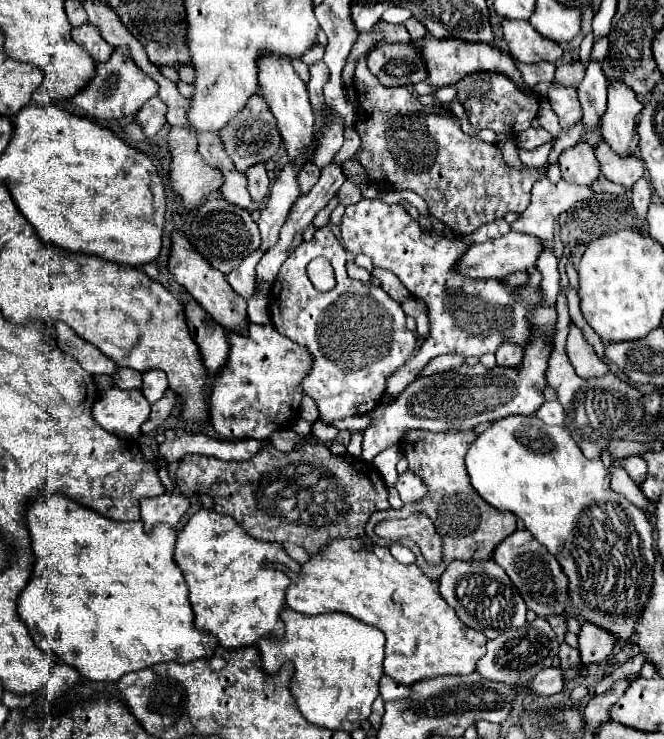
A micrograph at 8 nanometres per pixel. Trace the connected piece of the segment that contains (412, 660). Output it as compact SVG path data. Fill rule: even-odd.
M345 538L345 540L333 540L323 554L311 556L307 564L301 566L303 574L291 574L291 584L285 592L285 602L291 610L301 614L323 614L323 612L345 612L369 626L379 628L385 638L385 662L383 672L391 680L403 686L411 686L425 678L445 676L445 674L471 674L475 672L475 662L483 656L487 638L483 634L471 630L465 626L455 610L443 600L439 594L439 584L429 580L417 564L401 564L397 562L387 546L373 546L365 548L359 540Z

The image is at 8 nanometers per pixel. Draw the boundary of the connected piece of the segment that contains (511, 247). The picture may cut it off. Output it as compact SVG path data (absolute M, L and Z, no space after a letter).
M509 232L503 238L497 238L495 242L485 242L485 244L473 244L473 246L469 246L467 252L459 258L455 270L461 276L475 278L475 280L489 280L489 278L497 278L499 280L499 278L509 276L513 272L521 272L521 270L533 268L541 250L543 250L543 244L541 244L539 238L529 236L529 234Z

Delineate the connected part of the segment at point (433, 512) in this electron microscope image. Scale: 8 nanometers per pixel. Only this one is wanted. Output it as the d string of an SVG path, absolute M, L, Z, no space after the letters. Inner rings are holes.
M411 430L403 440L401 448L403 454L409 460L409 470L423 478L423 484L427 486L427 498L423 502L407 502L403 508L395 510L383 510L375 512L367 522L367 534L371 534L373 540L385 540L375 534L375 526L381 520L387 518L407 518L413 512L425 512L437 532L443 538L443 562L451 564L453 560L491 560L491 554L495 552L495 546L503 542L511 532L517 530L517 518L511 512L499 512L491 504L483 502L475 490L471 490L471 482L465 472L465 452L473 444L475 434L473 432L445 432L445 434L431 434L423 430Z

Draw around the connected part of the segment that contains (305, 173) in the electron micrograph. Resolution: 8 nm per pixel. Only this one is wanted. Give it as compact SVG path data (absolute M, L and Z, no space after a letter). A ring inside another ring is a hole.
M307 162L307 166L303 166L303 170L299 170L299 190L301 194L309 194L311 188L317 184L319 180L319 168L313 166L311 162Z

